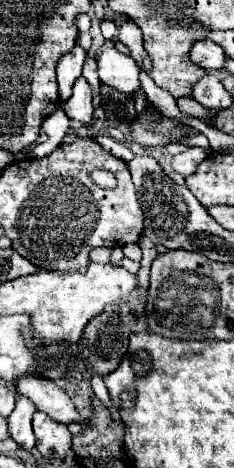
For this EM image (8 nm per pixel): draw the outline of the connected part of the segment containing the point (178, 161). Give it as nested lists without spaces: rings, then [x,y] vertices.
[[[193,147],[193,149],[173,157],[173,169],[177,173],[181,173],[183,177],[189,177],[189,175],[193,175],[197,171],[199,163],[203,163],[205,157],[207,157],[207,151],[199,149],[199,147]]]

